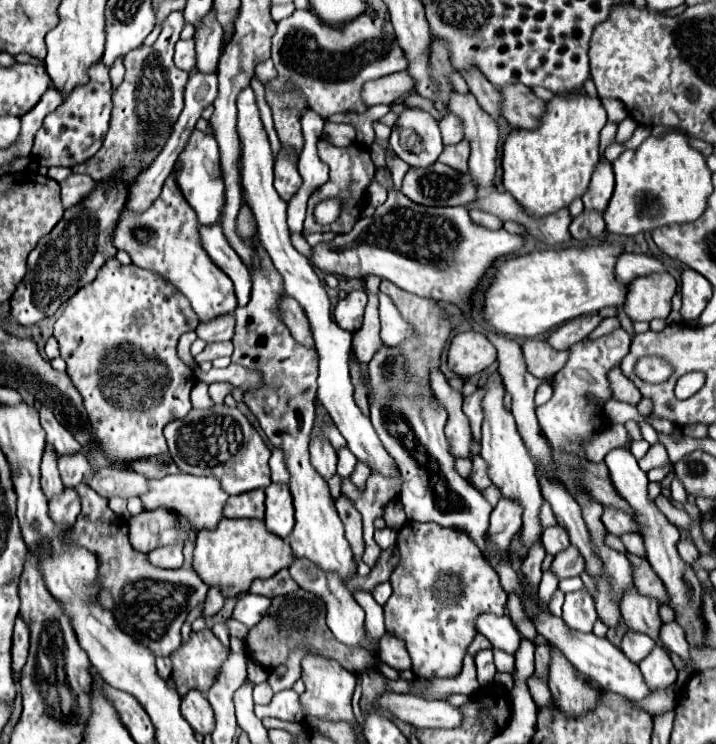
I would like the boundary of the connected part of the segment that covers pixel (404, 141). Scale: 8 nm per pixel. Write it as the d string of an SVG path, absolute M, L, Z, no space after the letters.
M405 108L393 126L389 144L409 166L431 166L443 152L439 122L421 108Z

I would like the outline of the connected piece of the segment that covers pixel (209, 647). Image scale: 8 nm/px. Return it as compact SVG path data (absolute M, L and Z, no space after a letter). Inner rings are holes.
M209 628L207 632L191 632L191 638L169 656L177 692L185 696L191 688L197 688L205 694L211 680L215 680L215 672L219 672L219 664L227 656L229 650L223 648Z

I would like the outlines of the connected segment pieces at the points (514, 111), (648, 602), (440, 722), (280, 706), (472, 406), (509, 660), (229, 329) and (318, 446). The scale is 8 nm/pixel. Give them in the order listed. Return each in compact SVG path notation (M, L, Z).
M515 84L499 92L503 92L503 116L513 128L533 130L541 124L541 118L547 112L547 102L537 98L531 88Z
M635 586L627 588L627 592L623 594L621 614L627 624L627 630L631 630L631 632L643 632L655 640L655 636L661 628L657 610L659 610L659 602L655 598L641 596Z
M383 694L377 708L389 708L397 718L415 728L457 728L463 722L459 706L449 702L429 702L409 694Z
M293 690L277 692L269 706L255 704L255 716L257 718L273 716L273 718L279 718L279 720L301 722L303 720L303 712L299 712L299 694L295 694Z
M479 386L475 394L467 396L463 402L463 412L467 414L467 418L471 420L471 428L475 432L475 440L481 440L481 422L483 422L483 396L485 396L485 388Z
M493 648L493 658L495 658L495 666L499 672L513 672L515 666L515 658L499 648Z
M227 314L227 316L219 316L219 320L199 324L195 332L207 344L211 344L211 342L227 342L227 340L233 338L233 326L235 326L235 318L233 318L233 314Z
M313 438L311 444L309 444L309 452L311 452L311 466L325 478L325 480L331 480L337 470L337 454L335 454L335 448L325 442L325 440L319 440L319 438Z

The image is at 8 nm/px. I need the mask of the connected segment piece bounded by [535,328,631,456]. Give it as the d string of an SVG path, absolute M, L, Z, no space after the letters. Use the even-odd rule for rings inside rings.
M617 328L603 338L597 338L593 342L589 342L585 338L583 342L575 344L575 348L571 348L571 356L569 356L567 364L555 374L553 398L535 410L539 426L545 432L553 450L567 450L567 452L575 452L577 456L583 456L579 442L585 438L591 438L595 434L597 420L601 414L601 404L611 398L607 372L611 370L611 366L621 364L623 356L629 352L629 346L631 346L629 332L625 332L623 328ZM587 394L597 396L599 402L589 404L585 400Z

